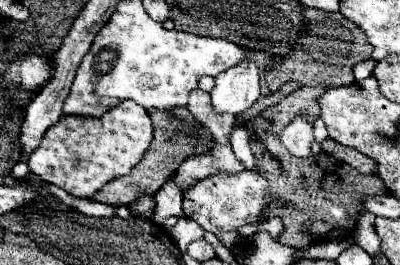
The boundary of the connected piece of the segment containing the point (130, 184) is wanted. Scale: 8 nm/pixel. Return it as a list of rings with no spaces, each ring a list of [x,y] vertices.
[[[187,108],[149,110],[149,116],[151,116],[153,128],[155,128],[155,136],[153,136],[153,142],[149,146],[149,152],[145,152],[141,162],[127,176],[121,176],[121,178],[105,184],[93,196],[93,200],[105,202],[105,204],[111,204],[111,206],[123,206],[123,204],[127,206],[129,202],[133,202],[143,192],[155,194],[163,186],[163,182],[179,168],[181,160],[187,154],[199,154],[199,152],[205,152],[205,150],[211,148],[211,142],[209,142],[211,136],[197,124],[197,120],[189,114]]]

